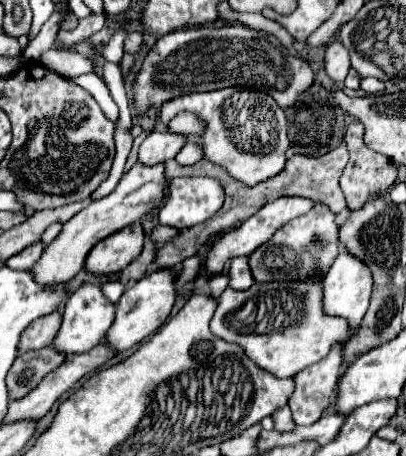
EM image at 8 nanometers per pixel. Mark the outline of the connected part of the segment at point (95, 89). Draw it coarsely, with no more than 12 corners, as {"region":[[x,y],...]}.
{"region":[[95,73],[71,77],[95,97],[107,119],[119,117],[117,105]]}

